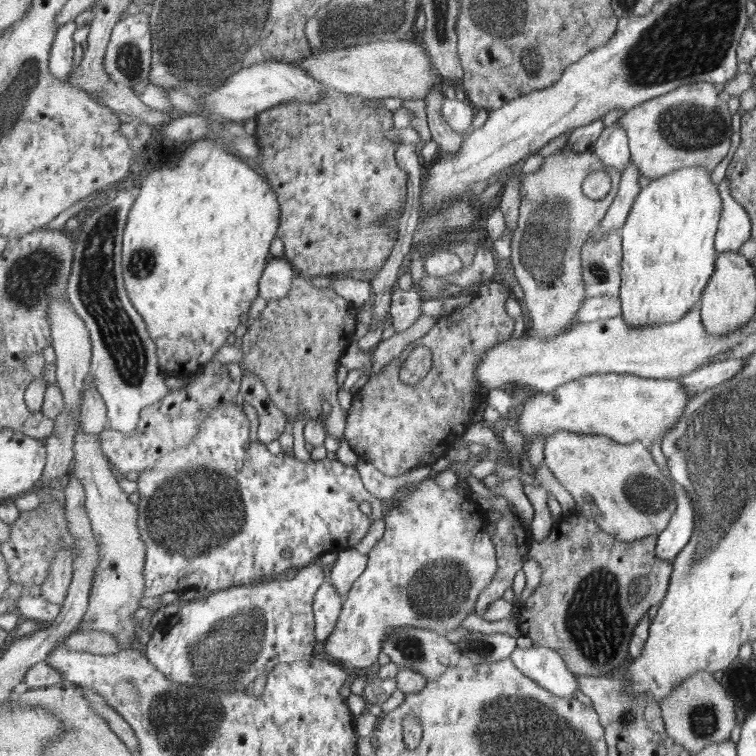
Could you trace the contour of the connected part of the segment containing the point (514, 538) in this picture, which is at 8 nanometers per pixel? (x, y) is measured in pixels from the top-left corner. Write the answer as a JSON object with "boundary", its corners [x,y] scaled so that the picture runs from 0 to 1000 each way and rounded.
{"boundary":[[[673,677],[663,679],[663,687],[657,689],[656,696],[649,696],[649,706],[651,714],[657,725],[661,754],[657,755],[657,761],[652,763],[651,772],[647,772],[647,776],[640,779],[640,783],[635,787],[635,792],[630,798],[628,810],[635,816],[638,816],[642,810],[646,810],[647,799],[665,792],[668,780],[679,775],[681,759],[693,750],[702,721],[708,716],[702,696],[694,693],[684,681],[676,681]]]}

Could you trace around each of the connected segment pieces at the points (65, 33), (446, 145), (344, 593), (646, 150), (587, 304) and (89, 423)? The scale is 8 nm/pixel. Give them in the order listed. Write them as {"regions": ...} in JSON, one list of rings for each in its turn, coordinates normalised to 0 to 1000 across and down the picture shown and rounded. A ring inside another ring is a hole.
{"regions":[[[[98,29],[79,34],[73,56],[70,56],[66,91],[75,103],[91,106],[102,89],[97,85],[97,66],[99,66],[97,42],[101,37]]],[[[575,116],[562,132],[563,149],[571,184],[578,189],[583,201],[599,206],[614,196],[614,187],[612,180],[606,177],[585,153],[583,143],[587,130],[586,120]]],[[[471,725],[447,731],[442,750],[437,754],[437,770],[452,791],[459,791],[468,771],[483,757],[488,735]]],[[[917,110],[915,112],[906,112],[898,115],[897,118],[889,119],[877,127],[869,128],[869,131],[861,132],[857,136],[852,136],[839,142],[832,146],[829,151],[825,151],[816,159],[816,163],[821,163],[823,167],[829,172],[833,197],[836,200],[836,212],[845,226],[858,238],[866,238],[876,234],[882,234],[885,230],[894,228],[899,224],[906,224],[907,221],[921,221],[925,224],[931,224],[931,228],[940,229],[942,224],[959,209],[959,204],[964,201],[964,193],[967,193],[967,151],[962,146],[962,136],[959,130],[951,124],[950,114],[940,110]]],[[[821,389],[819,392],[776,392],[769,398],[769,410],[763,414],[763,427],[787,426],[824,415]]],[[[127,508],[111,517],[110,522],[112,525],[110,525],[110,537],[107,537],[108,548],[106,549],[107,561],[110,562],[108,569],[112,570],[112,573],[126,573],[131,575],[142,561],[144,561],[142,532],[139,532]]]]}

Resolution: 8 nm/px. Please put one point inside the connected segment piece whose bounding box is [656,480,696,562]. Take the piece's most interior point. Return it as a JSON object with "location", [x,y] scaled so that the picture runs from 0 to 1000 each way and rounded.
{"location":[890,714]}

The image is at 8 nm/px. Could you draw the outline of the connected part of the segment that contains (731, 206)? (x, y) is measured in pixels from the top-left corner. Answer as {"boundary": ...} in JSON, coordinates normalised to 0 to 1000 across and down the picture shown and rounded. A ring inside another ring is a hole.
{"boundary":[[[959,235],[948,245],[948,254],[954,262],[954,276],[943,325],[946,333],[975,333],[978,327],[993,315],[993,288],[984,272],[978,266],[970,265]]]}

